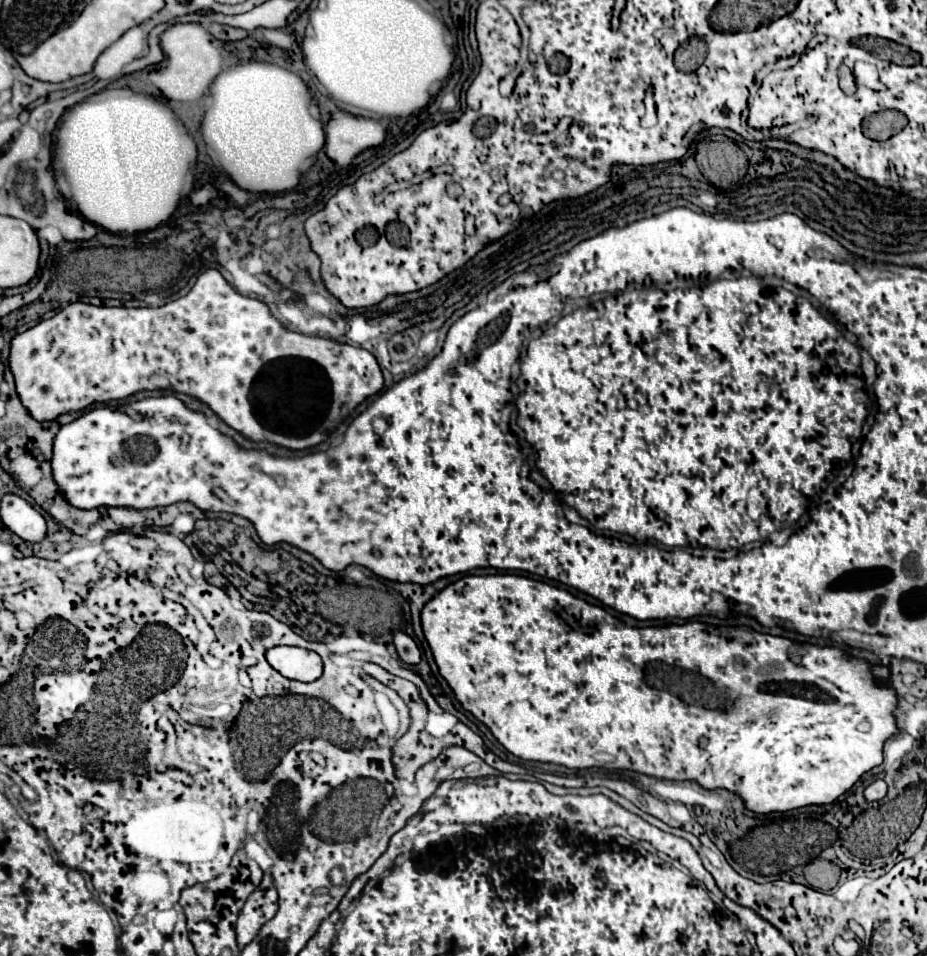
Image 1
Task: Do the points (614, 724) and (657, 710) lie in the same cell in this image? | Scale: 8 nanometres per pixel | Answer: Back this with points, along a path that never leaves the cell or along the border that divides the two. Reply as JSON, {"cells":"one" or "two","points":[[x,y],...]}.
{"cells":"one","points":[[615,722],[635,717]]}

